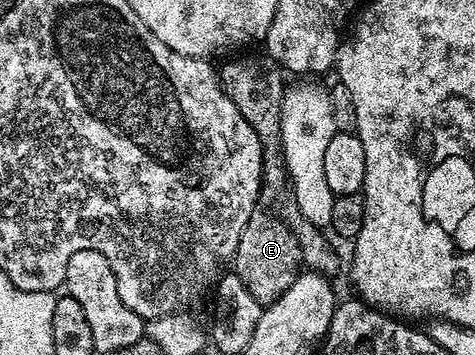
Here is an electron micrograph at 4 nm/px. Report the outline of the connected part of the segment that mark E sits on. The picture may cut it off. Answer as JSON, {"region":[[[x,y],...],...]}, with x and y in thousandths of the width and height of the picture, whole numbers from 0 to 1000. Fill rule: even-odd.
{"region":[[[558,149],[516,155],[476,172],[486,177],[463,189],[463,220],[476,270],[493,287],[497,307],[505,307],[514,341],[522,341],[522,352],[531,352],[531,363],[543,380],[552,411],[552,532],[549,577],[537,583],[531,611],[522,611],[522,634],[514,634],[491,699],[495,707],[488,763],[505,780],[505,792],[514,792],[522,825],[531,825],[531,837],[539,837],[543,854],[566,859],[579,854],[617,803],[632,772],[640,732],[629,665],[621,654],[617,662],[573,597],[556,589],[558,580],[568,583],[583,566],[594,524],[600,518],[604,524],[606,515],[602,451],[594,445],[594,366],[589,363],[598,200],[587,189],[585,175]]]}

